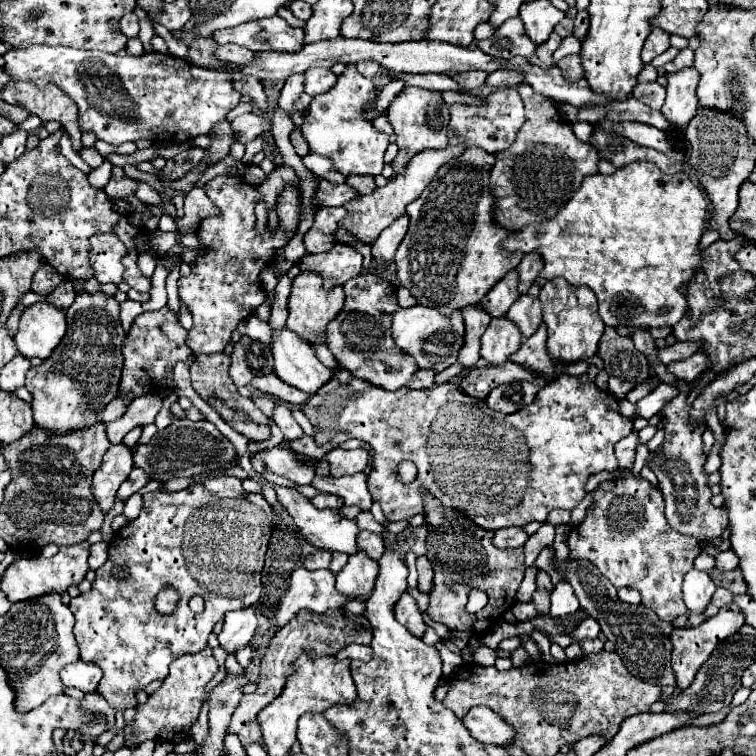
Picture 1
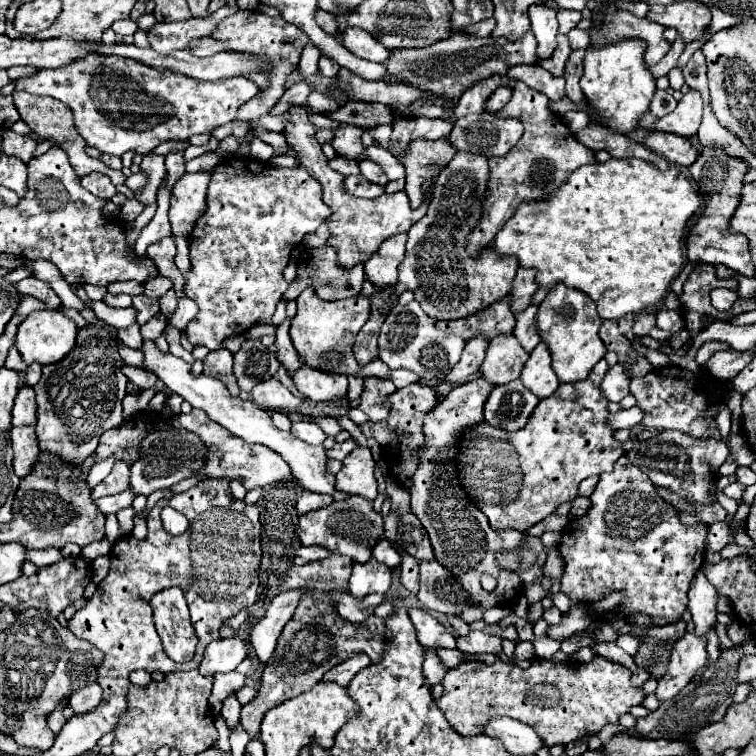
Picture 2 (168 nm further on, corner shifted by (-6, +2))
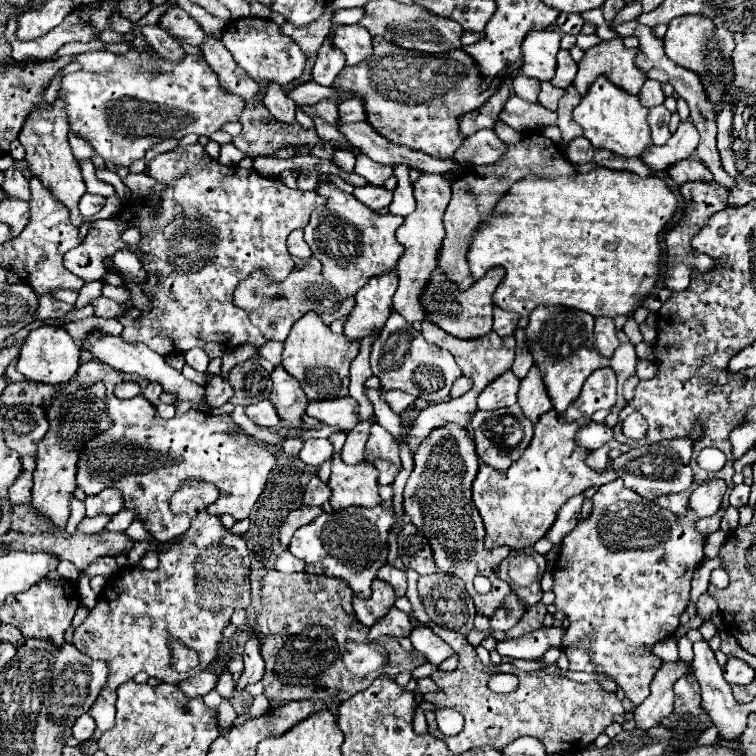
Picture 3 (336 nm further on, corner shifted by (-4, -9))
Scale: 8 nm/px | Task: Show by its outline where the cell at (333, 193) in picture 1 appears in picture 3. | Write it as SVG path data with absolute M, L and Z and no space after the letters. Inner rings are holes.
M363 186L363 188L355 188L353 196L363 202L365 206L369 206L371 210L381 210L381 208L387 208L393 200L393 192L383 188L383 186Z

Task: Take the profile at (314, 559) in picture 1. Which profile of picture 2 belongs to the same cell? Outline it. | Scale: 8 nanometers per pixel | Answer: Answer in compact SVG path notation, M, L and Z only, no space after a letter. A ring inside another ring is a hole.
M299 547L295 551L295 565L305 565L305 563L313 563L313 561L319 561L319 559L325 559L329 557L331 551L329 549L323 549L323 547Z

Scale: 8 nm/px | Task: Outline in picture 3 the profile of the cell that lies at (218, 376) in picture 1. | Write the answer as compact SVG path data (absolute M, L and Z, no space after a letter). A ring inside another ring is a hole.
M209 376L209 384L207 384L205 392L207 392L209 404L213 404L213 408L223 406L233 396L233 388L221 376Z

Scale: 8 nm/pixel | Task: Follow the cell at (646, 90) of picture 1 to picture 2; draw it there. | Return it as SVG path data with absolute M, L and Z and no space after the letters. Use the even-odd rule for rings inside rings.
M657 89L653 93L653 99L651 99L651 107L649 109L651 109L651 113L655 117L663 117L663 115L671 113L675 109L675 105L677 105L677 101L675 101L675 97L669 91Z

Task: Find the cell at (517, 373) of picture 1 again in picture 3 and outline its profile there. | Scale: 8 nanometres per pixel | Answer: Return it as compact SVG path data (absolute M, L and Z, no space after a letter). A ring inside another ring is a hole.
M449 426L437 428L431 436L419 446L413 456L415 468L405 484L403 492L403 510L411 518L411 522L427 536L433 552L435 564L441 572L459 576L469 592L473 590L473 578L483 574L491 580L493 588L489 594L477 594L475 606L485 616L491 616L503 602L503 598L511 592L509 584L497 576L497 566L507 558L509 548L485 550L483 546L483 520L471 500L471 484L479 472L479 458L475 454L475 442L469 432Z

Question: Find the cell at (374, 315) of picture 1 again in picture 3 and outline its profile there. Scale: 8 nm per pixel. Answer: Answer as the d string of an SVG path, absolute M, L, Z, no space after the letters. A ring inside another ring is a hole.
M379 424L371 426L371 438L367 440L365 460L371 462L379 470L379 484L389 486L393 484L397 472L401 470L399 458L399 444L397 440Z

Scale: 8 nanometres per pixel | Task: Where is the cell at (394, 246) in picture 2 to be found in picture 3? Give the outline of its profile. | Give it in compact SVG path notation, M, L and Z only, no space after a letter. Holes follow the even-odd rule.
M395 272L371 278L355 296L355 308L345 320L343 334L347 340L361 342L367 336L377 336L391 314L391 298L397 290Z

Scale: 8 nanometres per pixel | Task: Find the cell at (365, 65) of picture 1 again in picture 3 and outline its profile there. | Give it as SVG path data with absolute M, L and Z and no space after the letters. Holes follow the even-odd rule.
M357 24L335 28L333 44L347 56L349 66L359 64L361 60L365 60L367 56L373 54L371 34L365 28L357 26Z

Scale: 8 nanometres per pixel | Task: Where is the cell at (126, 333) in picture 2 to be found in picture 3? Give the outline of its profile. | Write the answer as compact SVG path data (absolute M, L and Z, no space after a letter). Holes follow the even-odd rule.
M193 144L193 146L187 146L187 148L179 148L179 146L177 146L173 152L165 152L165 154L155 156L155 158L151 160L151 164L149 164L147 174L149 174L151 178L155 178L157 182L165 184L165 190L161 190L161 194L159 194L159 202L157 202L157 204L147 204L147 202L143 202L143 204L125 204L125 208L121 208L117 216L107 218L107 220L95 220L95 222L91 224L91 230L89 230L87 238L85 238L77 248L69 250L69 252L63 256L65 268L69 268L69 272L77 274L77 276L79 276L81 280L85 280L85 282L99 280L99 278L101 278L103 274L107 274L107 272L115 272L115 274L119 274L119 276L123 278L123 286L131 292L131 300L129 300L127 304L123 304L123 306L125 306L125 316L121 316L121 318L117 318L117 320L123 324L123 334L121 334L121 338L127 340L127 342L143 342L143 344L147 344L151 350L155 350L157 354L164 357L175 352L187 352L187 350L191 350L191 348L195 348L195 346L205 348L207 342L217 342L217 344L223 344L225 348L235 348L235 346L241 346L241 344L253 344L253 346L261 348L267 340L265 340L265 338L261 336L261 332L251 324L251 320L247 318L247 314L245 314L241 308L237 308L237 306L231 304L231 294L233 294L235 286L237 286L243 278L247 278L251 272L255 272L255 270L259 270L259 268L263 268L263 270L267 272L267 276L269 276L271 280L277 280L277 282L279 282L279 280L285 280L285 276L289 276L289 272L293 270L295 264L293 264L293 260L291 260L291 256L289 256L289 252L287 252L285 240L287 240L289 232L307 226L309 214L311 214L319 204L325 204L325 198L323 198L321 194L317 194L315 190L309 190L309 192L291 190L291 188L287 188L279 178L261 176L261 174L259 174L257 170L253 170L253 168L223 166L223 164L219 164L217 160L209 158L209 154L203 150L201 144ZM163 220L169 220L169 224L165 226L165 230L163 230ZM129 228L139 228L139 232L141 232L141 242L139 242L139 246L129 246L129 244L125 244L125 242L121 240L121 234L123 234L125 230L129 230ZM119 250L129 250L129 252L133 252L133 254L139 256L139 260L141 260L141 264L143 264L143 270L145 270L145 274L147 274L147 278L145 278L143 282L133 282L133 280L125 278L125 276L115 268L115 264L113 264L113 254L119 252ZM139 333L142 333L142 336L139 336Z

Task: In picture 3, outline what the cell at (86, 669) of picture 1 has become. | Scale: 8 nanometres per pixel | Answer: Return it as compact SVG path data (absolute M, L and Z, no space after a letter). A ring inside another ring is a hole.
M89 714L79 716L77 722L75 722L75 726L73 726L73 738L79 740L79 744L83 744L83 742L91 740L93 732L95 732L95 720Z

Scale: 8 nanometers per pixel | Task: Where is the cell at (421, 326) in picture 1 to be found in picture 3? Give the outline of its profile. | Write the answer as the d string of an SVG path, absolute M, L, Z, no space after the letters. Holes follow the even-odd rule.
M397 312L389 316L381 334L373 342L371 370L379 378L381 390L403 390L427 402L443 402L449 396L453 382L461 376L461 368L453 360L453 354L427 342L405 318Z

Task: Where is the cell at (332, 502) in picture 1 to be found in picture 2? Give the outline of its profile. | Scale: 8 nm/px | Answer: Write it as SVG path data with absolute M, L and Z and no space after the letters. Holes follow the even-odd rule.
M303 491L303 495L299 497L297 501L297 513L303 515L303 513L309 513L309 511L315 511L319 507L325 507L333 503L333 497L329 495L319 495L319 493L311 493L311 491Z

